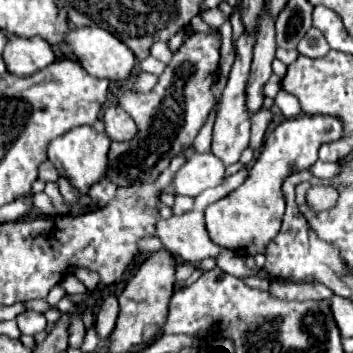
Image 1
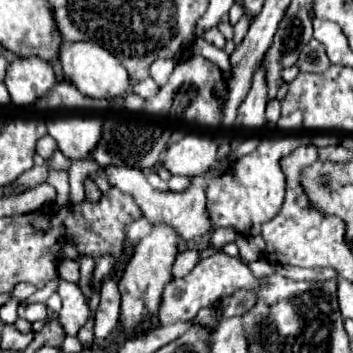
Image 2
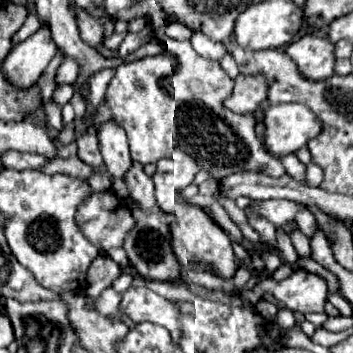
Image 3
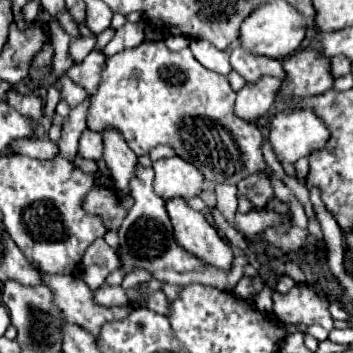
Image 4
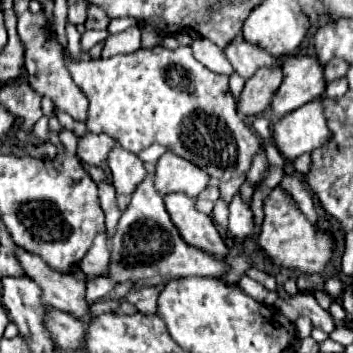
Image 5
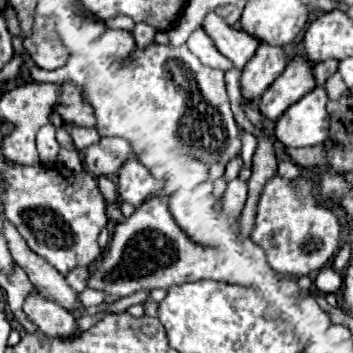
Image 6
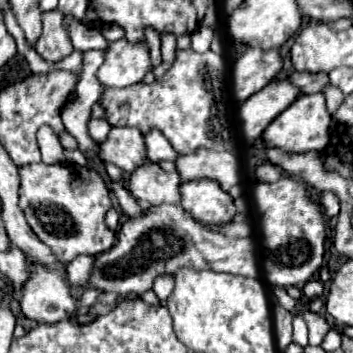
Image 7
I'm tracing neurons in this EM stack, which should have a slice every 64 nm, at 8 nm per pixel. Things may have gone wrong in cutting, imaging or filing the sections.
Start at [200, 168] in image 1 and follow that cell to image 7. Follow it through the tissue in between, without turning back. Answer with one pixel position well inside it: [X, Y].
[227, 168]

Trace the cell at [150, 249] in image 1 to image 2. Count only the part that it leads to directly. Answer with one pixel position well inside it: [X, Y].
[139, 228]

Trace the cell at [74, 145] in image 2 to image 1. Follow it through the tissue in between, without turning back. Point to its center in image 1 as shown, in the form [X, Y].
[79, 155]

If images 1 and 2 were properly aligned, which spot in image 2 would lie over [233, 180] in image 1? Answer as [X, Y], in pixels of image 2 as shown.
[235, 155]

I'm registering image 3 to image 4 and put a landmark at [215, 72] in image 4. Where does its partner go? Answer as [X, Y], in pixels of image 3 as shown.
[213, 60]

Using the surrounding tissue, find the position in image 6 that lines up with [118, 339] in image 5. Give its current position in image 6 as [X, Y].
[123, 345]

